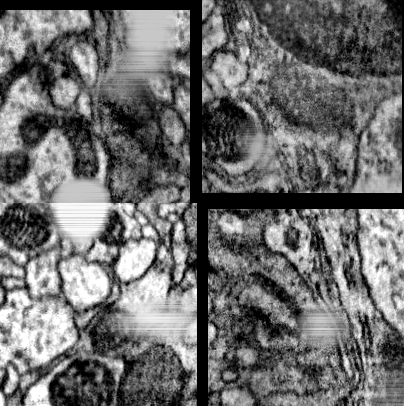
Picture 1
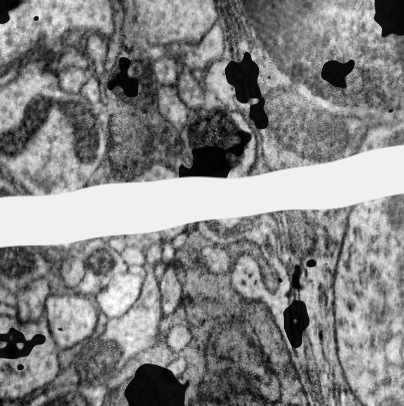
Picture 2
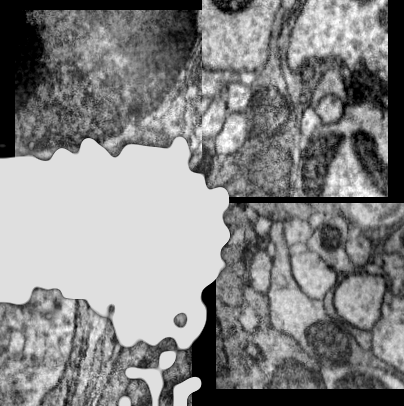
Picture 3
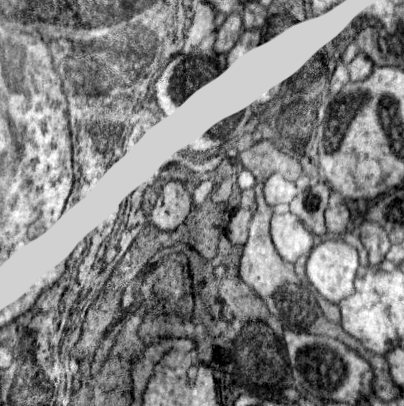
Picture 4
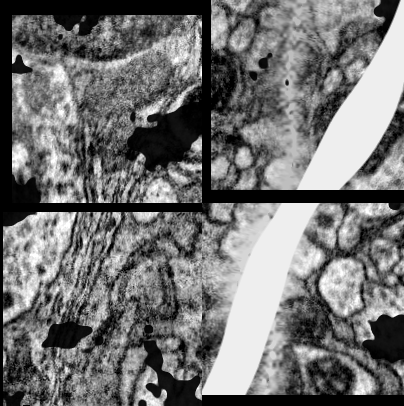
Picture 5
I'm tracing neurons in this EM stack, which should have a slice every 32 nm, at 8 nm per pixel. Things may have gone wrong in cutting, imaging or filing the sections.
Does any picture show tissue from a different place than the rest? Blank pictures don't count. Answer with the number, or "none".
none

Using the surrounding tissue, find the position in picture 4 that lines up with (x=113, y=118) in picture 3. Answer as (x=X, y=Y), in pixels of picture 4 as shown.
(x=104, y=7)

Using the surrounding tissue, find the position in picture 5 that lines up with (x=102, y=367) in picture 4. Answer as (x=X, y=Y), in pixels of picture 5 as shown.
(x=96, y=370)

